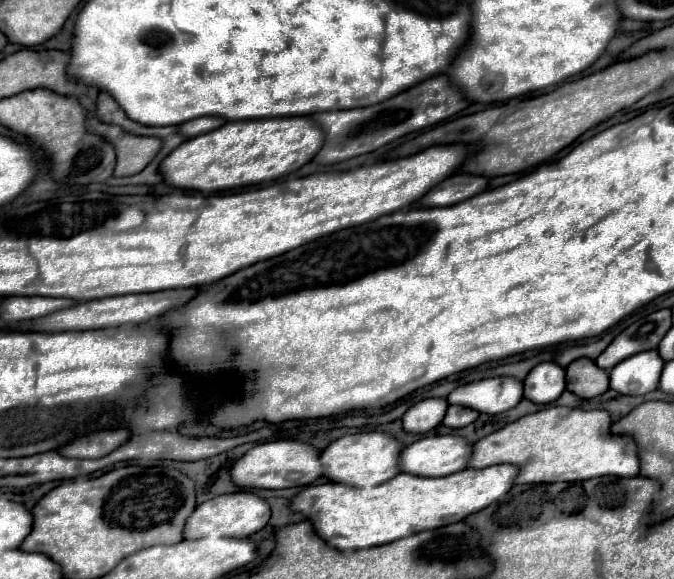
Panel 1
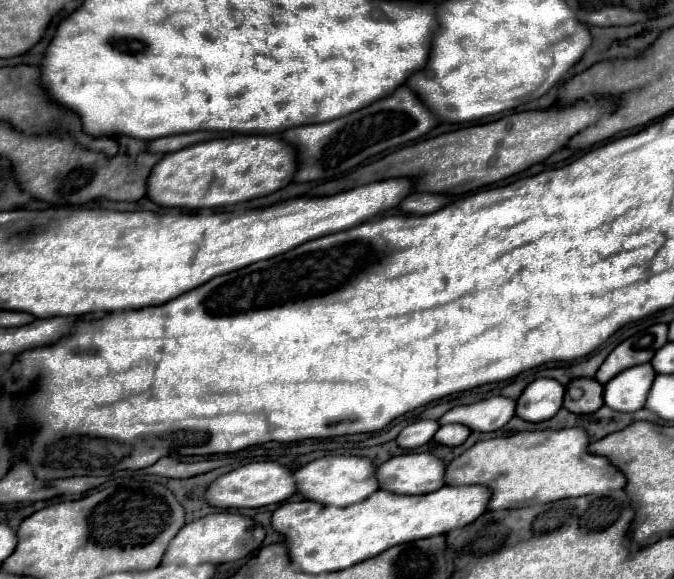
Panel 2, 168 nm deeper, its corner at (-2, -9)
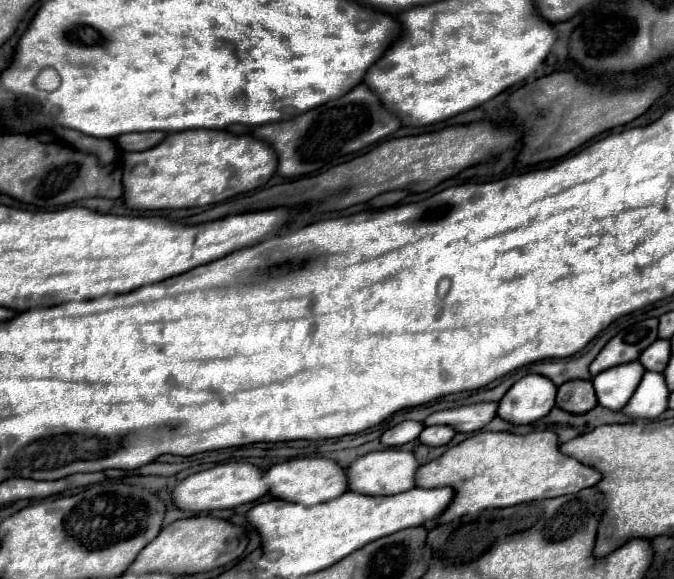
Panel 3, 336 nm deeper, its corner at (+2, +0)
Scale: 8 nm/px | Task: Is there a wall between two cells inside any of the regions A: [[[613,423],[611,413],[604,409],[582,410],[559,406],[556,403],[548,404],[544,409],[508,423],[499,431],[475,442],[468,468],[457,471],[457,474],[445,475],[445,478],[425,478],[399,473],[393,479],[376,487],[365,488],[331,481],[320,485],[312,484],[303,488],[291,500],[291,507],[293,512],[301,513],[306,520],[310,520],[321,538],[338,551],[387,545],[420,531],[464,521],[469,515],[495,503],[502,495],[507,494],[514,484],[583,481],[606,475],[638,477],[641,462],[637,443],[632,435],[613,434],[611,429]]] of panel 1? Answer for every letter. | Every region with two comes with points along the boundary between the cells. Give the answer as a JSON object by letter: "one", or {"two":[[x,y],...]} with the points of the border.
{"A":{"two":[[468,468],[510,463],[518,470],[515,483]]}}

